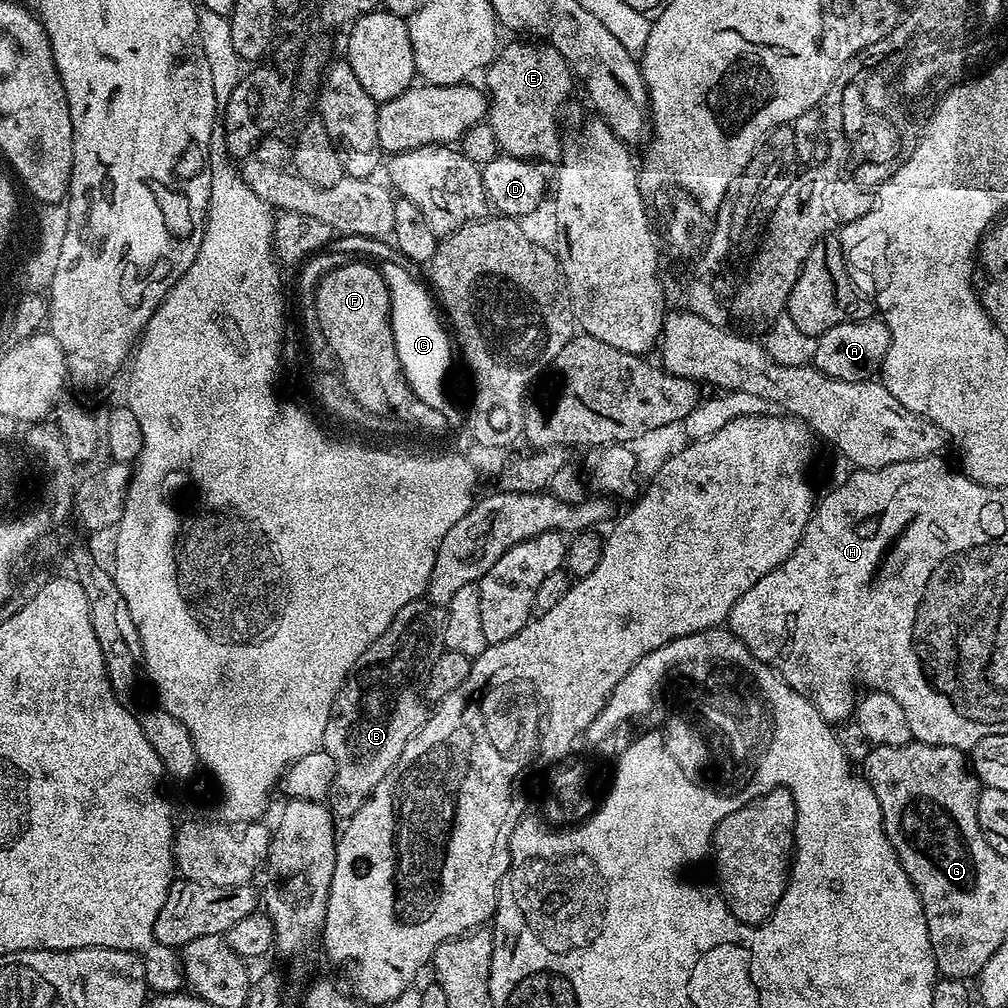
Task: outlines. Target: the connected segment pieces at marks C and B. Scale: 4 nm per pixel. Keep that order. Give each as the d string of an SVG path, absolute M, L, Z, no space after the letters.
M398 264L385 266L384 281L390 294L396 353L406 382L412 387L414 394L422 398L422 402L426 402L426 406L445 414L451 413L452 404L444 393L444 379L448 376L448 363L452 360L452 352L454 356L454 344L450 339L449 329L438 311L433 293L425 285L424 289Z
M421 598L410 602L406 606L402 606L402 610L398 610L398 614L394 618L394 622L390 622L390 626L379 636L377 640L370 645L362 654L362 658L356 661L356 665L352 668L352 672L341 686L336 698L332 702L332 715L326 722L326 730L324 731L323 751L330 754L330 758L334 758L336 763L336 774L334 782L328 791L328 799L326 804L331 809L333 816L336 818L347 818L355 814L357 810L367 802L370 794L374 790L374 786L378 786L378 782L382 782L382 778L386 778L386 774L390 774L390 770L398 762L398 758L402 758L402 750L406 750L406 746L410 742L410 738L414 734L418 734L418 730L422 730L422 726L428 721L430 715L430 701L428 695L428 679L430 678L430 670L434 666L434 662L438 662L438 658L444 653L444 635L446 634L446 614L447 607L433 604L427 598Z

